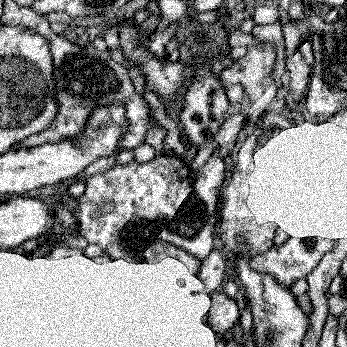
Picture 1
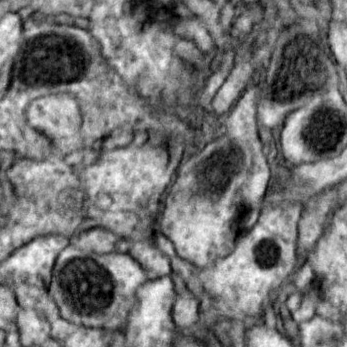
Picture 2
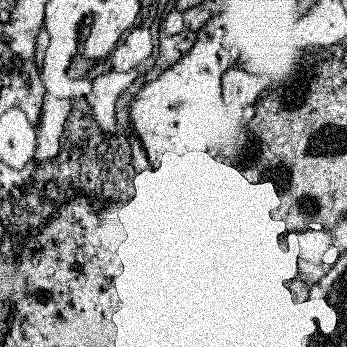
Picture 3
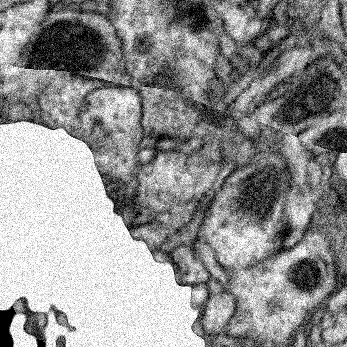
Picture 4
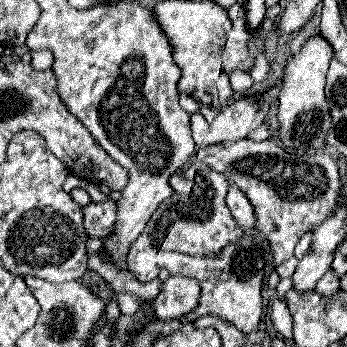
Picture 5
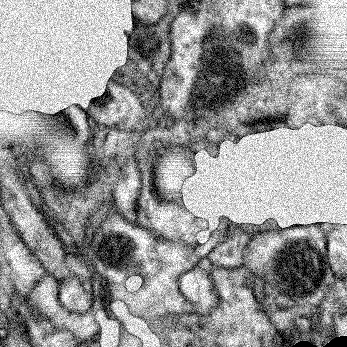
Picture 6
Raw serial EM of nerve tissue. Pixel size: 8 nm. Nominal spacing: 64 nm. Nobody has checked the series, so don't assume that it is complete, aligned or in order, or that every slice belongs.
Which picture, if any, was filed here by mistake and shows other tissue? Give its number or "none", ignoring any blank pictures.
3

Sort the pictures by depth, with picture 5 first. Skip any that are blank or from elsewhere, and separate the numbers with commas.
5, 6, 4, 2, 1

